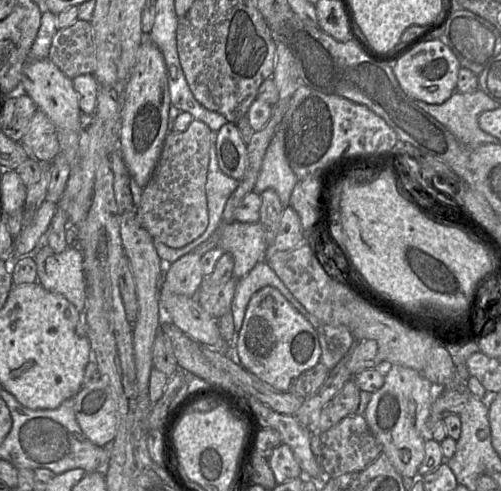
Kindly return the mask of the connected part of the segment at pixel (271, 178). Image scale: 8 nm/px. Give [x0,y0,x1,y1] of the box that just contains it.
[253,124,298,209]

